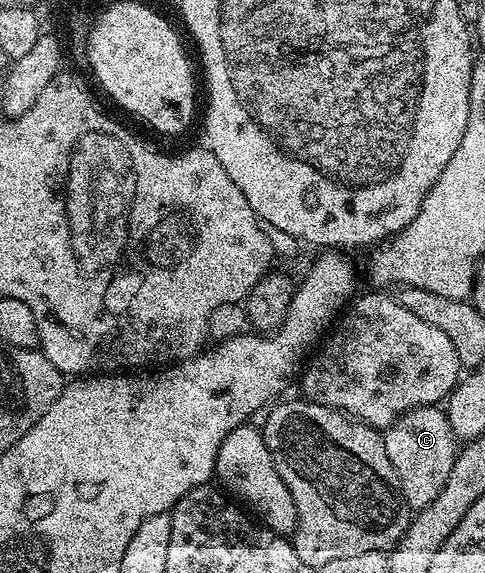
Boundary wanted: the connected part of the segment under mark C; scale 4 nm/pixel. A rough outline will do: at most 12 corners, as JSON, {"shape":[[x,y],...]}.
{"shape":[[439,404],[383,430],[409,510],[446,487],[458,441]]}

